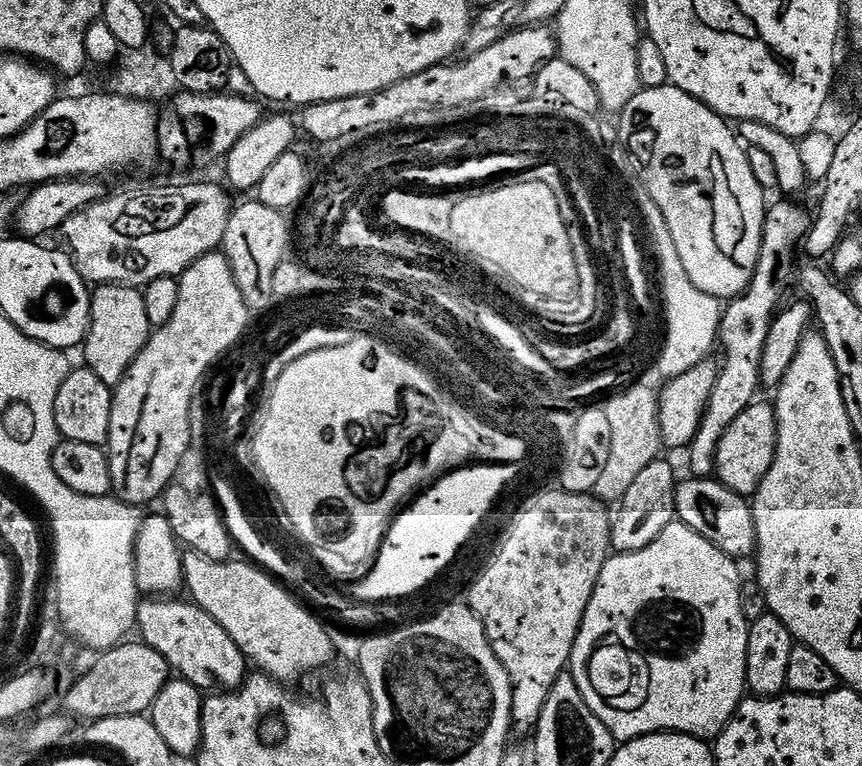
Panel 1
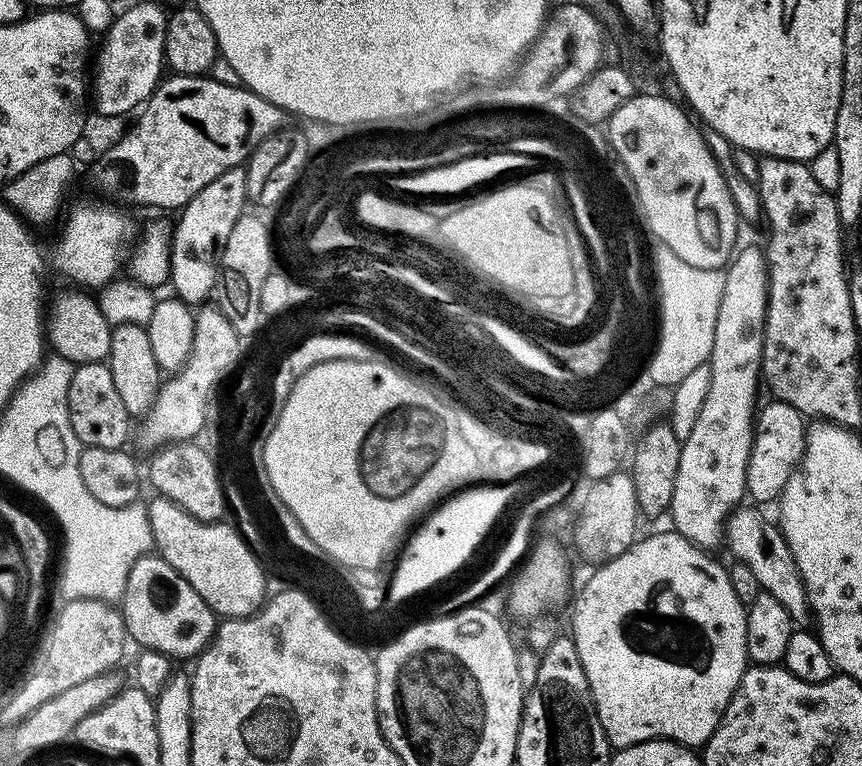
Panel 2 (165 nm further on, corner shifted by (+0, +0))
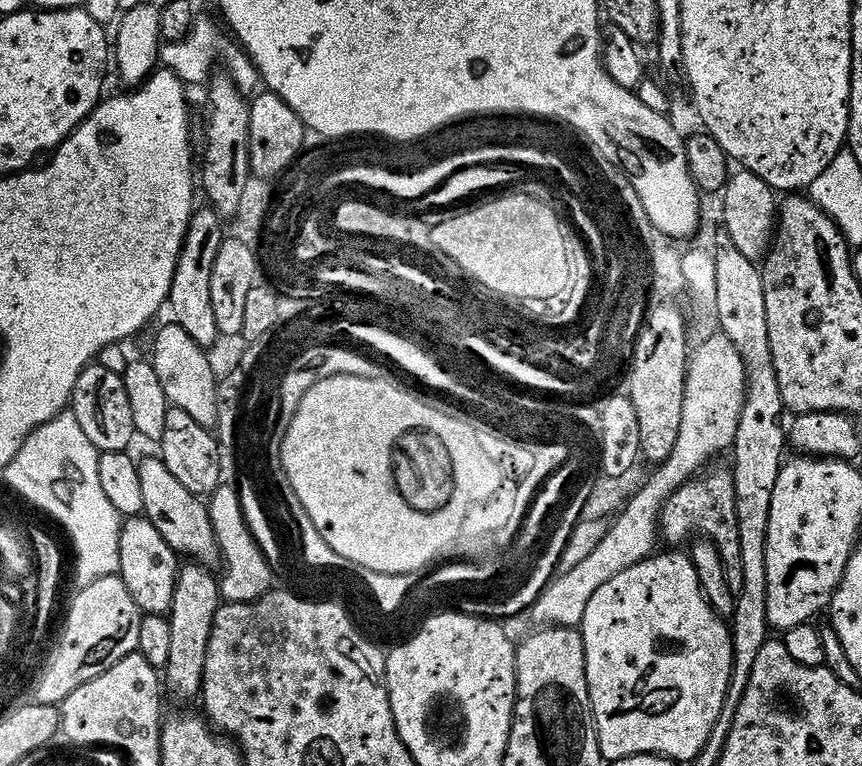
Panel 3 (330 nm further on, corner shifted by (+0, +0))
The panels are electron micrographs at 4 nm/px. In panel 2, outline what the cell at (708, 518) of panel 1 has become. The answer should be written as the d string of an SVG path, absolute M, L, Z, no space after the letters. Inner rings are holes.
M737 506L728 516L728 523L724 525L724 539L726 548L736 555L739 563L750 566L750 571L758 577L761 589L778 598L782 610L790 614L793 625L800 630L813 627L814 617L808 591L802 580L802 574L790 554L790 546L786 542L783 532L775 523L772 524L763 516L761 509L756 506L744 508ZM760 511L760 512L759 512Z

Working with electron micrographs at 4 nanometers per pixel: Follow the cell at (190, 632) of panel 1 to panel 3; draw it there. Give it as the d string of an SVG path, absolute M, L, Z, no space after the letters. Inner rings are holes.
M144 515L129 516L120 525L120 541L118 542L118 562L120 563L118 575L120 581L130 590L130 598L140 607L141 613L150 616L159 616L167 613L168 607L172 605L174 598L174 586L176 585L176 574L178 571L178 553L158 534L154 522L150 522Z

